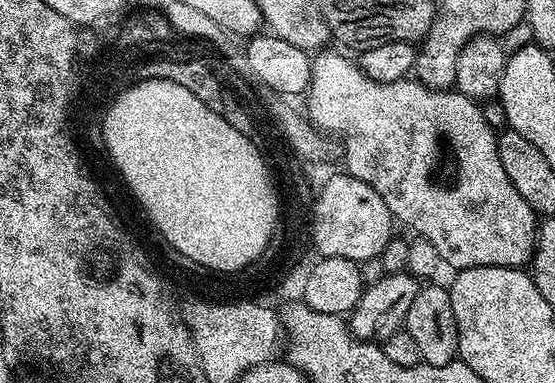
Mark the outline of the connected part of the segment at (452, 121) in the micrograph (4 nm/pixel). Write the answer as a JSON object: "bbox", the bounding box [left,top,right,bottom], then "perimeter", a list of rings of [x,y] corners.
{"bbox":[305,48,537,271],"perimeter":[[[323,48],[312,57],[311,84],[305,91],[305,99],[307,98],[305,114],[316,130],[327,136],[334,136],[341,143],[341,158],[343,162],[347,161],[346,173],[352,174],[357,180],[365,180],[365,184],[369,184],[369,188],[373,188],[373,192],[377,192],[377,196],[381,196],[381,200],[385,200],[392,219],[396,223],[404,222],[409,229],[413,230],[411,232],[429,240],[429,243],[439,251],[442,261],[447,266],[455,266],[456,271],[468,270],[474,266],[526,267],[532,261],[535,253],[537,215],[529,204],[525,204],[521,192],[517,192],[517,188],[513,188],[513,180],[509,180],[505,167],[501,165],[497,130],[485,120],[483,106],[478,101],[465,97],[455,88],[434,90],[432,86],[426,86],[425,83],[412,80],[410,77],[396,82],[378,82],[363,72],[354,57],[346,58],[345,55],[338,54],[337,51],[331,49]]]}

